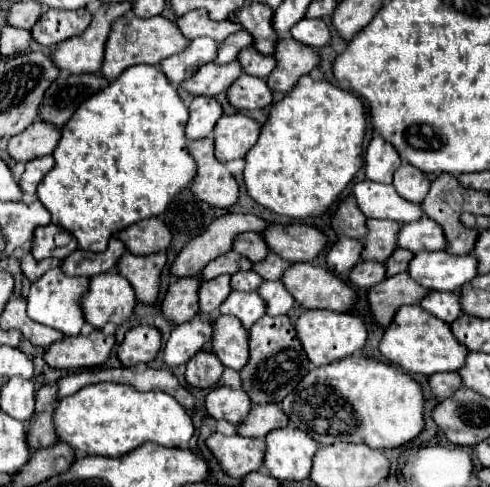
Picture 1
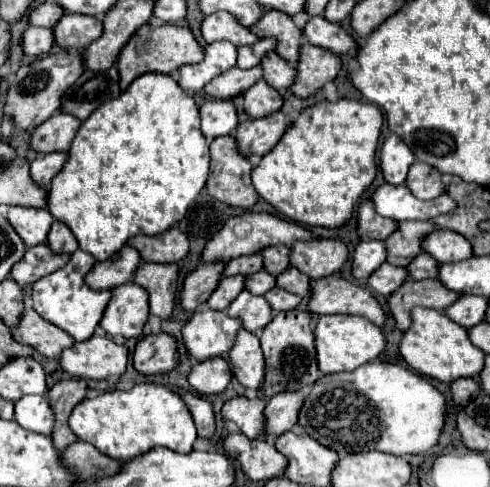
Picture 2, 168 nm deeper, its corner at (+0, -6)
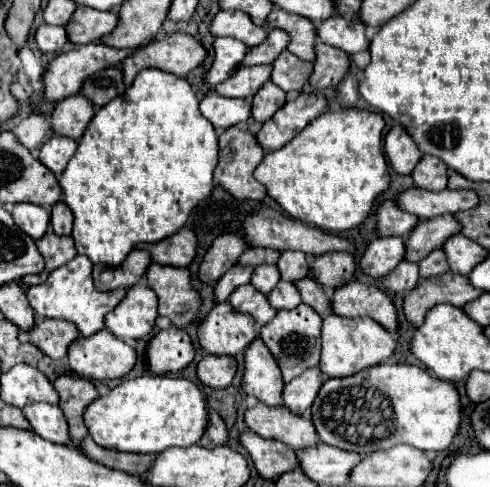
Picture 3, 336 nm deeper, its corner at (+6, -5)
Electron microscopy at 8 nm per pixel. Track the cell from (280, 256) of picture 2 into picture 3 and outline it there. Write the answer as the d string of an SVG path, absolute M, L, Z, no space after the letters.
M292 250L282 252L276 262L276 268L278 268L282 280L294 282L294 280L308 276L308 260L302 252L292 252Z

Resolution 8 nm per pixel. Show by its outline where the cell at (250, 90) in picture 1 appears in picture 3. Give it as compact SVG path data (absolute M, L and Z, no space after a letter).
M266 82L256 96L252 98L252 116L256 122L266 122L274 116L274 112L286 102L286 92L280 90L274 82Z

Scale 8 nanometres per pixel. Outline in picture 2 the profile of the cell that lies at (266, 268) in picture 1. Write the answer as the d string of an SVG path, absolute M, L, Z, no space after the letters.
M288 267L282 275L276 277L278 279L278 287L290 291L290 293L296 293L300 297L306 297L310 293L310 277L308 275L302 275L298 269L294 267Z

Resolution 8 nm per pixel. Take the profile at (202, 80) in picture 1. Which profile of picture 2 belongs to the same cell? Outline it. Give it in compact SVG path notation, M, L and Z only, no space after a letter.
M234 67L222 73L218 79L212 79L204 87L204 91L216 99L232 99L236 95L246 93L258 79L262 79L262 67L252 67L246 71Z

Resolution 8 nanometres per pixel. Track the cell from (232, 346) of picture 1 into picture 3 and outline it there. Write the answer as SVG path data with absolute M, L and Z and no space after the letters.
M260 338L248 344L244 350L244 374L242 374L242 390L246 394L256 396L260 402L268 406L282 406L282 374L264 346Z

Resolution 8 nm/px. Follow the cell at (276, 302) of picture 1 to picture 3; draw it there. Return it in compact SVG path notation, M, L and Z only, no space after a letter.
M278 282L276 288L266 296L270 306L280 310L280 308L296 308L300 304L300 294L292 282Z

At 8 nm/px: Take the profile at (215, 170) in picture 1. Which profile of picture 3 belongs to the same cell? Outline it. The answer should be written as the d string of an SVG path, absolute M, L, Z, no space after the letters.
M232 126L220 134L218 146L220 146L220 154L218 154L218 166L214 170L214 182L224 186L224 190L228 190L228 194L232 194L238 200L260 202L266 196L266 188L254 180L252 172L262 162L264 150L258 146L256 138L248 130L240 130L238 126Z

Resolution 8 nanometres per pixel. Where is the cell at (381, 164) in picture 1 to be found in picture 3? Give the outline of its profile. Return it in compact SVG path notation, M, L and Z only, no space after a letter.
M398 124L392 126L390 132L386 134L384 150L386 150L386 156L388 156L394 172L398 172L398 174L410 174L422 156L420 150L416 148L414 140Z

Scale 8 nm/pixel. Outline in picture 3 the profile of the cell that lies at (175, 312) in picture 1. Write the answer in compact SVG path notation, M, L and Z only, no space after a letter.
M224 234L218 236L212 246L208 248L206 256L200 262L198 268L198 280L202 284L212 284L218 282L220 276L230 270L236 260L240 258L240 254L246 250L248 246L244 242L240 242L240 238L236 234Z

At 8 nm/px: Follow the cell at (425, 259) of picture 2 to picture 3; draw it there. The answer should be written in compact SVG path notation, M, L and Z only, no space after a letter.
M432 250L420 264L420 278L428 278L428 276L440 276L444 272L448 272L448 264L444 258L442 250Z

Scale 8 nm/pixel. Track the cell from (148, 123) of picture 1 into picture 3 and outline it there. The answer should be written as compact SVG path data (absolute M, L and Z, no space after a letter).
M142 70L136 76L136 82L116 100L108 102L108 106L102 106L100 110L96 110L92 124L88 124L84 136L78 142L76 154L72 156L72 160L68 162L66 170L60 176L60 188L62 188L62 202L72 210L74 214L74 230L72 230L72 238L76 242L76 250L78 254L84 254L90 258L90 262L94 264L106 264L106 266L120 266L124 262L124 258L128 256L128 252L136 246L136 244L152 244L152 242L160 242L172 234L176 234L184 222L190 216L190 210L212 192L212 172L218 164L218 138L214 132L214 126L200 114L198 110L198 100L190 88L190 84L184 78L166 74L164 70Z

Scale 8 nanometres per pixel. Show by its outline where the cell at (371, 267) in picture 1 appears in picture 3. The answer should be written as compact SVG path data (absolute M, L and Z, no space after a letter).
M400 262L396 266L396 270L388 272L384 276L384 288L390 290L390 292L408 292L416 286L418 282L418 264L412 264L412 262Z

